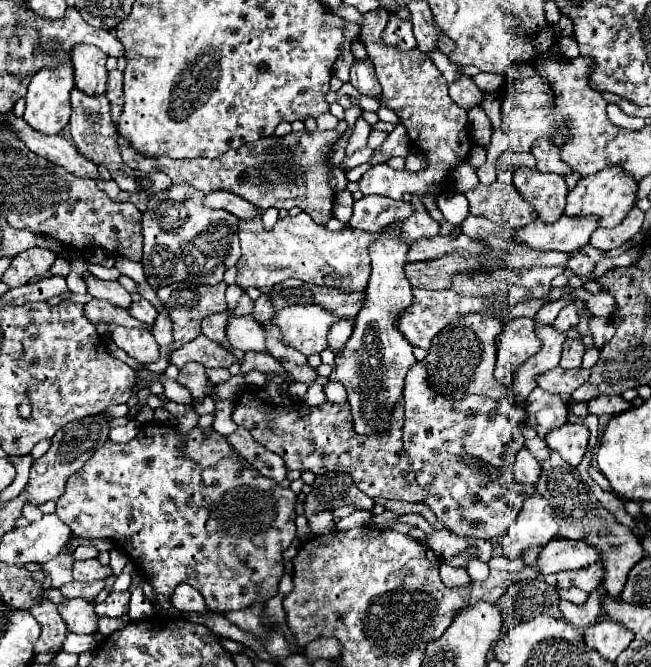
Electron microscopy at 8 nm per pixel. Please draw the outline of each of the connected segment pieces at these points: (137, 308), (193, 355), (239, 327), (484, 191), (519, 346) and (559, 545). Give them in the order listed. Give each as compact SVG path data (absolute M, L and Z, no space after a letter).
M143 297L137 299L137 301L131 305L129 313L131 313L135 319L139 319L141 323L145 323L145 325L153 325L155 319L157 319L157 315L159 315L159 311L157 311L147 299L143 299Z
M199 335L171 355L171 363L179 369L183 369L189 361L197 361L205 367L229 367L237 359L223 345L209 341L205 335Z
M249 315L231 317L227 323L227 337L233 347L241 351L255 351L255 353L269 353L265 345L263 327L251 321Z
M477 185L465 191L465 197L469 199L469 211L473 215L509 225L511 229L527 227L535 219L531 205L519 197L513 185Z
M529 317L513 319L497 337L495 377L509 387L511 377L515 377L515 369L519 369L519 365L523 365L523 361L533 357L539 349L541 341L535 333L535 321Z
M553 539L541 549L535 569L541 575L551 575L563 569L579 569L595 561L599 561L599 551L595 551L585 541Z

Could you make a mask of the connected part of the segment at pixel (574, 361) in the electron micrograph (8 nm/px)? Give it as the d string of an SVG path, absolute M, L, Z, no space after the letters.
M565 339L563 343L563 355L561 355L561 367L565 369L575 369L581 367L581 357L585 353L585 345L581 339Z

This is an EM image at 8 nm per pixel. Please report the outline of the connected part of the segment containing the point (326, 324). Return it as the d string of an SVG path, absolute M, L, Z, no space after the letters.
M291 305L275 313L271 325L281 329L281 341L305 357L327 347L327 329L337 321L319 305Z

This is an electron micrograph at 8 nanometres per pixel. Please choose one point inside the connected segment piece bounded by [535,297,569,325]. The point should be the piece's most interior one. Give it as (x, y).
(547, 313)

